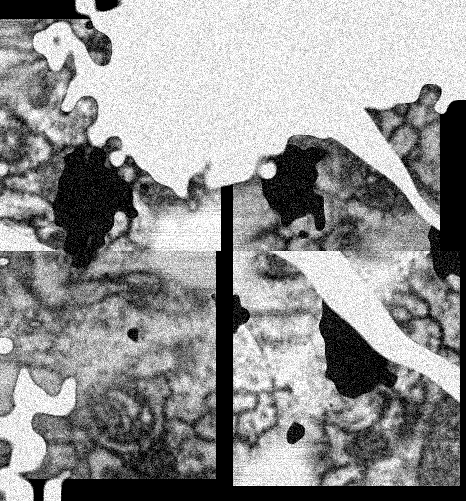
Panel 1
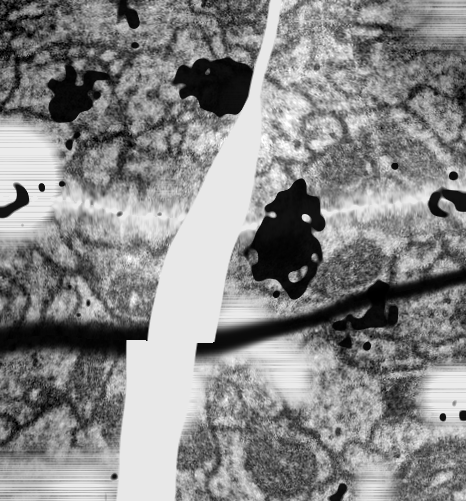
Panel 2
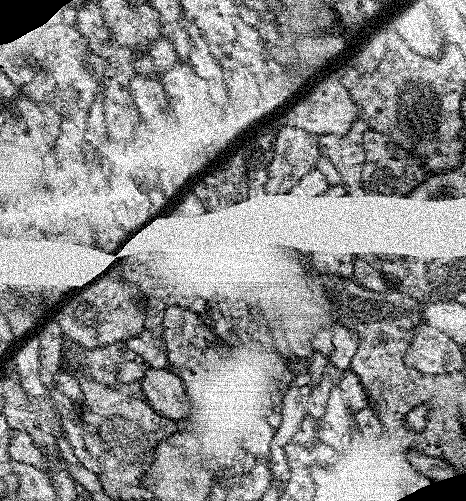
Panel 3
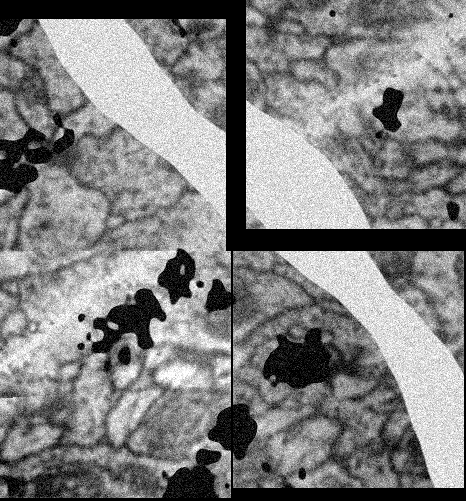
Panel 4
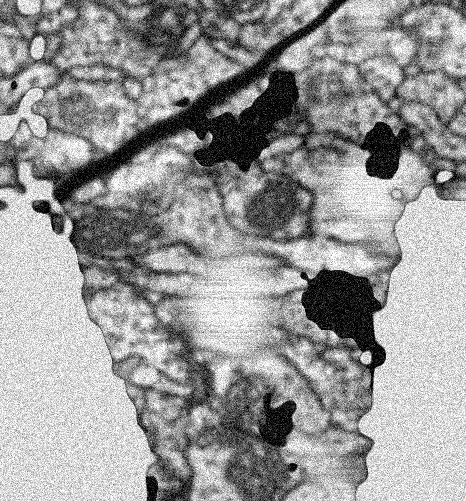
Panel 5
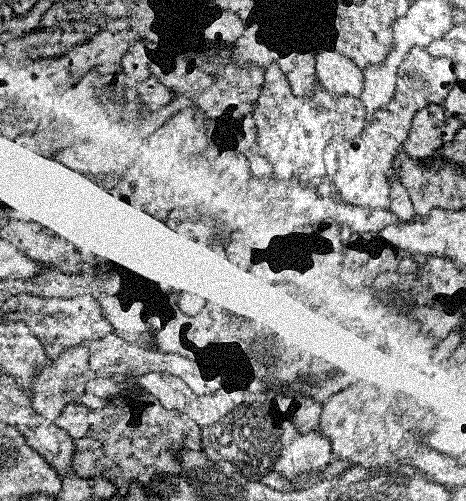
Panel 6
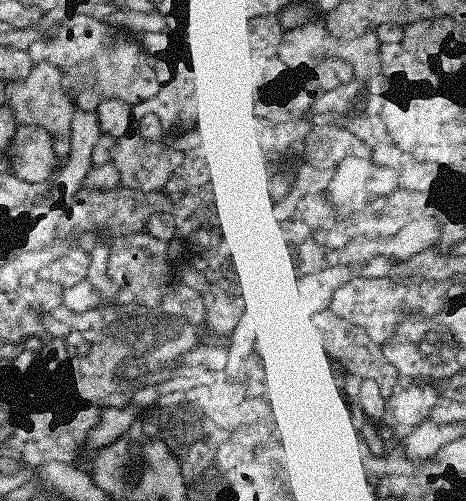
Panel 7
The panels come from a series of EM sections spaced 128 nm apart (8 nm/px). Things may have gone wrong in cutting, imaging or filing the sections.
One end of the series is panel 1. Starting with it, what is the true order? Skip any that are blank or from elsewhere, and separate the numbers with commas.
1, 5, 2, 3, 7, 6, 4

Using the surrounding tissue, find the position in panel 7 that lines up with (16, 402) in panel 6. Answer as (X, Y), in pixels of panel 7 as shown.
(420, 374)

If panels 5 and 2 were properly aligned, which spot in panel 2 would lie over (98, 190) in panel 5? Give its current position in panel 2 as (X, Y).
(118, 233)

